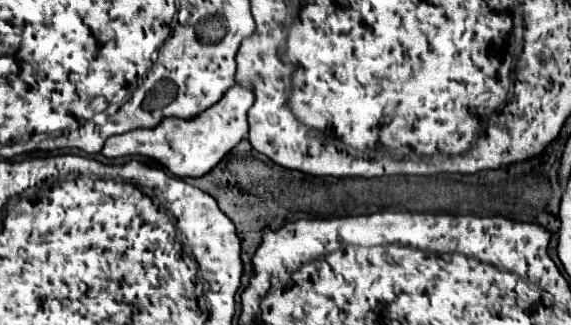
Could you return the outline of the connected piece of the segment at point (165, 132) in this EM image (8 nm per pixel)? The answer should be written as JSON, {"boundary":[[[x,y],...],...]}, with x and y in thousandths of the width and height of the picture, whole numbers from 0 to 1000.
{"boundary":[[[410,262],[364,342],[336,366],[287,366],[266,397],[231,397],[217,415],[193,422],[179,471],[193,489],[217,477],[252,477],[284,502],[308,545],[354,545],[434,415],[434,335],[445,317],[441,268]]]}

